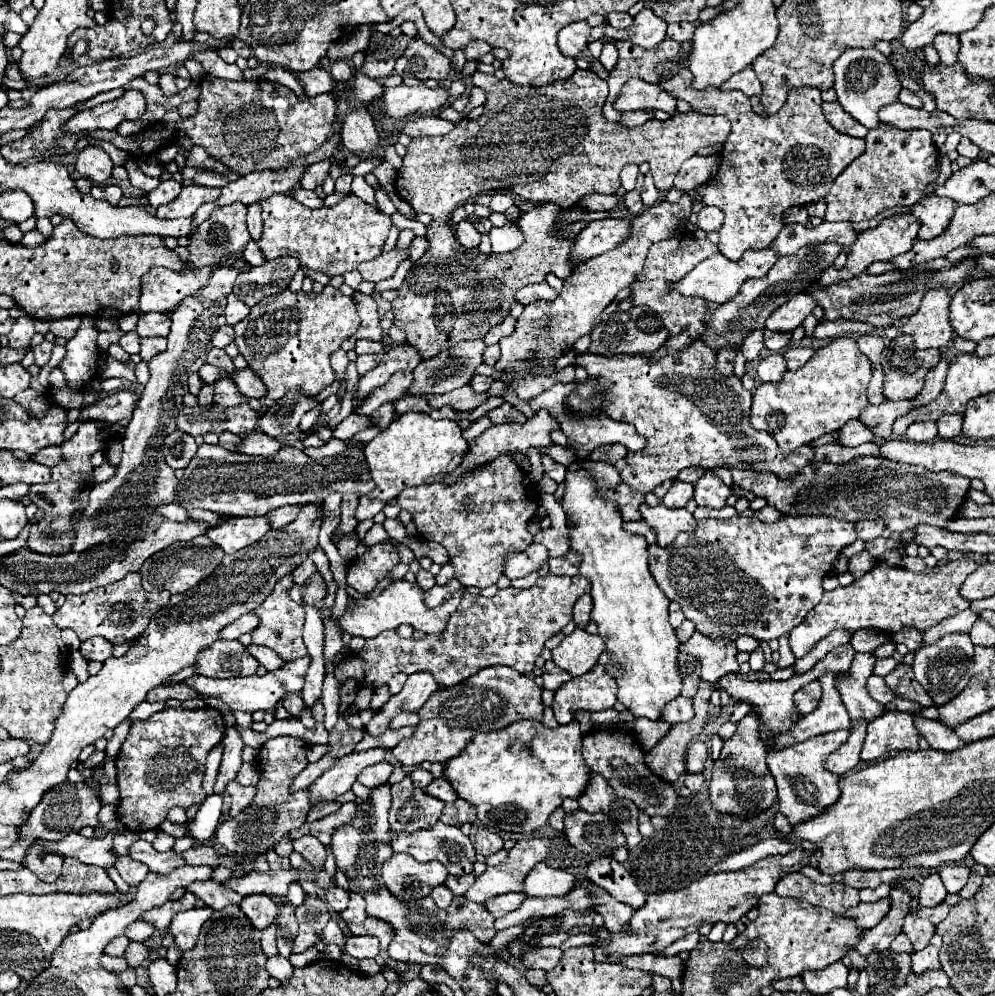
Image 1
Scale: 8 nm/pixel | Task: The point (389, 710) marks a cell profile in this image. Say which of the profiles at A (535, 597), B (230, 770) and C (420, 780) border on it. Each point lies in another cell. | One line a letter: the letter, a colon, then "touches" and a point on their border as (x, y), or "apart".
A: touches (428, 672)
B: apart
C: apart

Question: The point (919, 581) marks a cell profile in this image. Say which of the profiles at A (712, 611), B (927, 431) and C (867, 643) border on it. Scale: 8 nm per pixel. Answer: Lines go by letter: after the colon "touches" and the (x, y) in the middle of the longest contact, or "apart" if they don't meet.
A: touches (806, 614)
B: apart
C: touches (873, 629)

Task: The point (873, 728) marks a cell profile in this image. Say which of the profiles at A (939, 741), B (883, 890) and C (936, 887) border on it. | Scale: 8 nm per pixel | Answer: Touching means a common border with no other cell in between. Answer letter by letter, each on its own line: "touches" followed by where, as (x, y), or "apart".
A: touches (914, 725)
B: apart
C: apart

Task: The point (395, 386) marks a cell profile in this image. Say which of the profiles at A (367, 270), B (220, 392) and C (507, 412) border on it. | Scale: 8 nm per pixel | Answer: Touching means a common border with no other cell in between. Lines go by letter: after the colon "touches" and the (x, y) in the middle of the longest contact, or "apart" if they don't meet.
A: apart
B: apart
C: apart

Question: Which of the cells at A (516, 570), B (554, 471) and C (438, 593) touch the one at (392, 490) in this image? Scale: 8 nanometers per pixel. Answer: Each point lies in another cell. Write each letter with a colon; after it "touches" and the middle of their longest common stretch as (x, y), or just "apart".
A: apart
B: apart
C: apart

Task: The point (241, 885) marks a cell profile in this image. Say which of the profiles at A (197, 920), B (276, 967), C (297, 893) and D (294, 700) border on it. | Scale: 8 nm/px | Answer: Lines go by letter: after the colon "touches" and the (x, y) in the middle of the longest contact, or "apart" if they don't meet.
A: apart
B: apart
C: touches (289, 884)
D: apart

